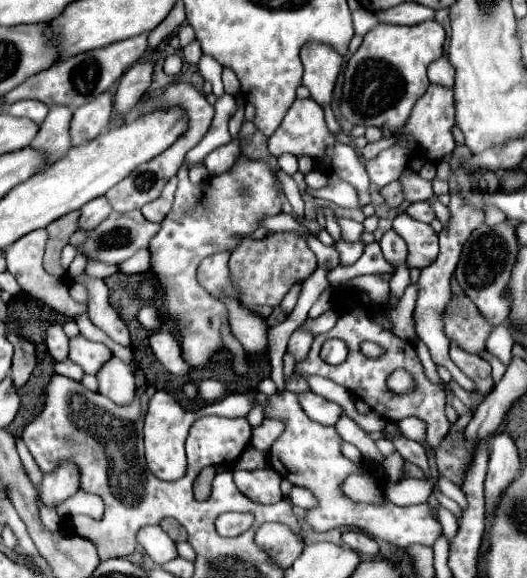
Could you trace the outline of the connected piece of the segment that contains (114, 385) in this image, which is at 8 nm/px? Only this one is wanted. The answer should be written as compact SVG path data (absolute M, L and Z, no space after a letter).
M112 358L102 372L98 372L100 388L98 392L106 398L110 398L118 406L128 406L134 400L134 376L122 360Z

